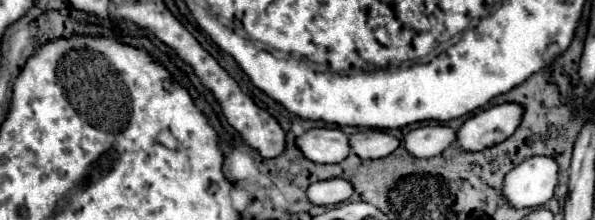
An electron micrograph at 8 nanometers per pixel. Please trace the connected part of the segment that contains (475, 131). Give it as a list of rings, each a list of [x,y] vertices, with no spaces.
[[[505,102],[481,110],[457,130],[459,146],[467,152],[479,152],[507,140],[521,124],[523,110],[525,108],[517,102]]]

